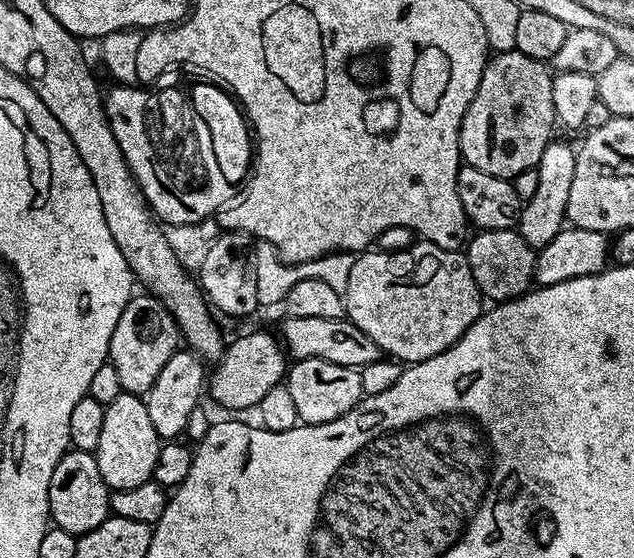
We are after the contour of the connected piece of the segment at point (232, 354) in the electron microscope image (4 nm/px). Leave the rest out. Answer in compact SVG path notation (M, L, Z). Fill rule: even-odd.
M245 332L242 334L242 336L237 336L234 338L234 340L230 339L228 343L225 345L224 352L221 353L219 359L216 361L215 367L217 369L212 369L211 375L208 377L207 380L207 396L209 399L209 396L211 399L214 400L215 403L218 404L221 408L230 408L230 413L233 414L241 414L241 411L244 410L244 408L250 408L250 410L256 409L257 403L262 400L267 395L267 390L271 390L271 386L275 386L276 384L282 383L284 381L286 375L287 375L287 353L283 347L282 341L278 339L276 335L273 336L269 332Z

